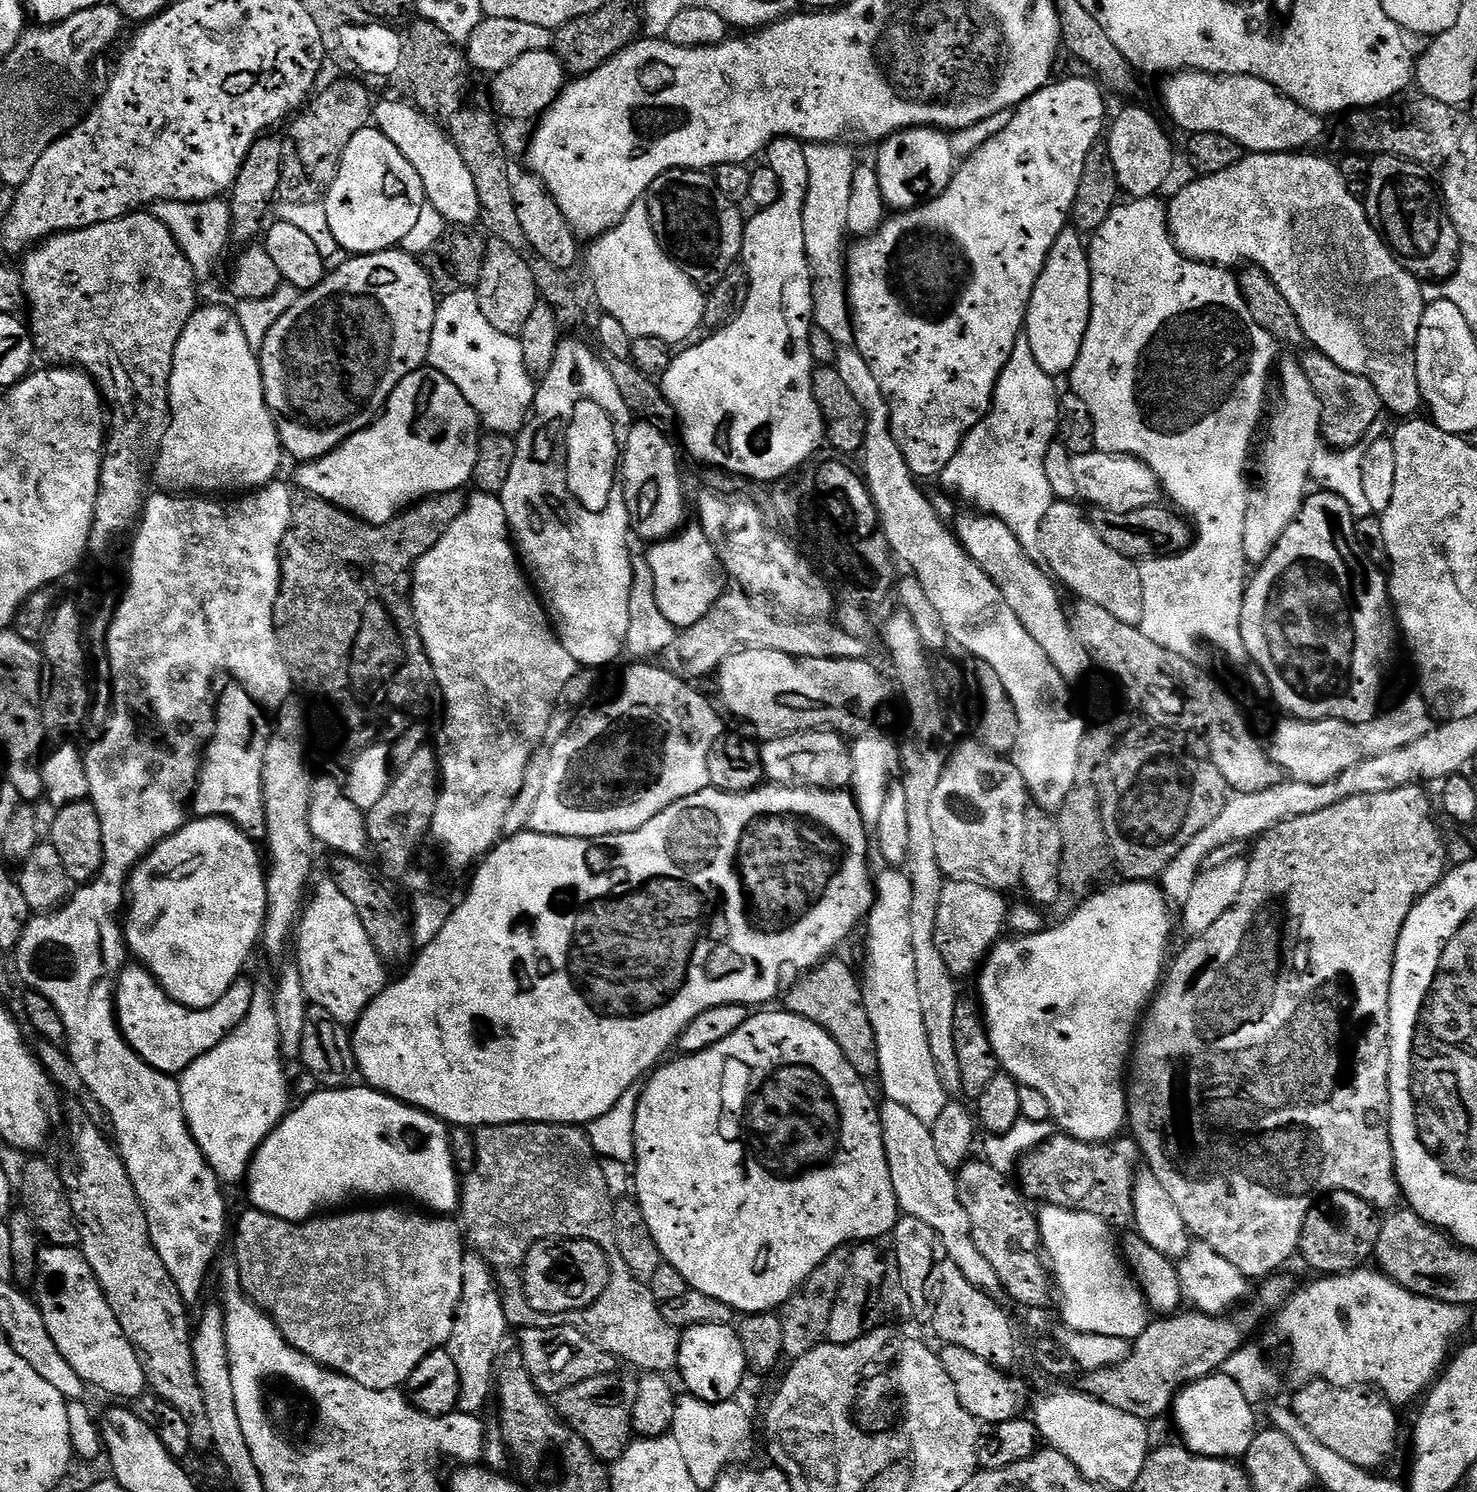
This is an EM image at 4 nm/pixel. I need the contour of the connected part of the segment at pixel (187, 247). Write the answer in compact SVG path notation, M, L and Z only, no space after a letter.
M222 198L203 200L200 203L182 203L177 200L163 200L153 205L152 213L174 234L179 248L186 255L194 270L197 283L211 280L216 264L228 246L232 229L231 205Z

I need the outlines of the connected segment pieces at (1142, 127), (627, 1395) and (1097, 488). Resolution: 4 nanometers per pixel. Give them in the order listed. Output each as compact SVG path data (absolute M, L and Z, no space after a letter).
M1124 108L1116 117L1111 117L1106 128L1106 147L1108 160L1112 163L1116 181L1120 184L1120 192L1132 198L1156 196L1159 188L1168 180L1172 172L1172 140L1164 133L1164 128L1144 108Z
M620 1375L590 1378L570 1386L562 1393L562 1400L565 1400L564 1412L562 1408L564 1423L570 1425L592 1447L593 1454L605 1462L619 1460L634 1436L632 1407L636 1397L636 1380L627 1380Z
M1093 450L1081 456L1072 456L1069 461L1067 475L1074 482L1075 495L1081 496L1079 499L1085 505L1115 512L1129 512L1161 503L1160 479L1152 473L1150 466L1142 463L1137 456L1128 456L1124 452Z

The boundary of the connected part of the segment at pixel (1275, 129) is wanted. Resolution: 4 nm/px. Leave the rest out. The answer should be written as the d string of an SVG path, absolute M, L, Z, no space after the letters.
M1185 70L1183 72L1174 72L1167 77L1168 80L1164 84L1164 108L1168 111L1168 116L1180 128L1185 128L1185 133L1194 132L1213 132L1214 134L1226 134L1226 138L1234 138L1234 142L1238 142L1245 153L1254 152L1299 152L1303 153L1311 144L1316 144L1324 136L1324 120L1323 115L1317 114L1313 109L1303 108L1301 104L1296 104L1289 96L1284 96L1274 86L1270 86L1270 82L1266 82L1262 78L1254 78L1253 76L1225 76L1215 72L1193 72Z

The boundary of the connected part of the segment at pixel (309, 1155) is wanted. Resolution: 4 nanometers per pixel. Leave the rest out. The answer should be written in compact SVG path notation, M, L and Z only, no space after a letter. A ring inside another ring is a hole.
M352 1087L317 1090L285 1115L252 1155L246 1177L249 1205L295 1224L355 1196L409 1196L429 1213L455 1213L462 1184L449 1158L449 1125L385 1092ZM431 1148L440 1148L441 1156ZM427 1180L444 1184L444 1192L432 1192Z

